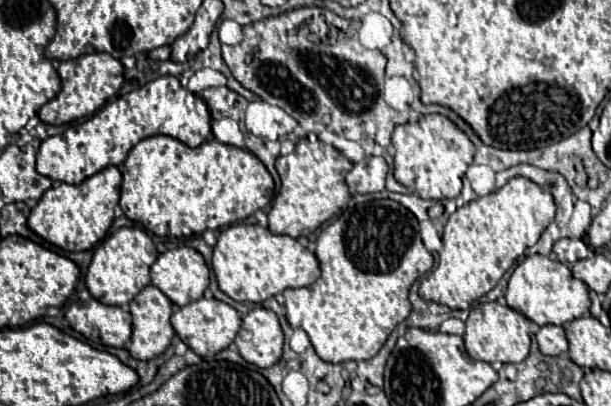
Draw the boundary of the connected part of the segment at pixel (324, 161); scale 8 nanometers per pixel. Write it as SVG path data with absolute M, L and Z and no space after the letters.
M302 138L292 154L280 156L276 162L282 186L272 204L272 210L268 212L270 232L300 238L320 228L328 218L332 218L340 208L348 204L350 192L344 178L352 170L352 166L354 164L334 146L324 144L322 140Z

